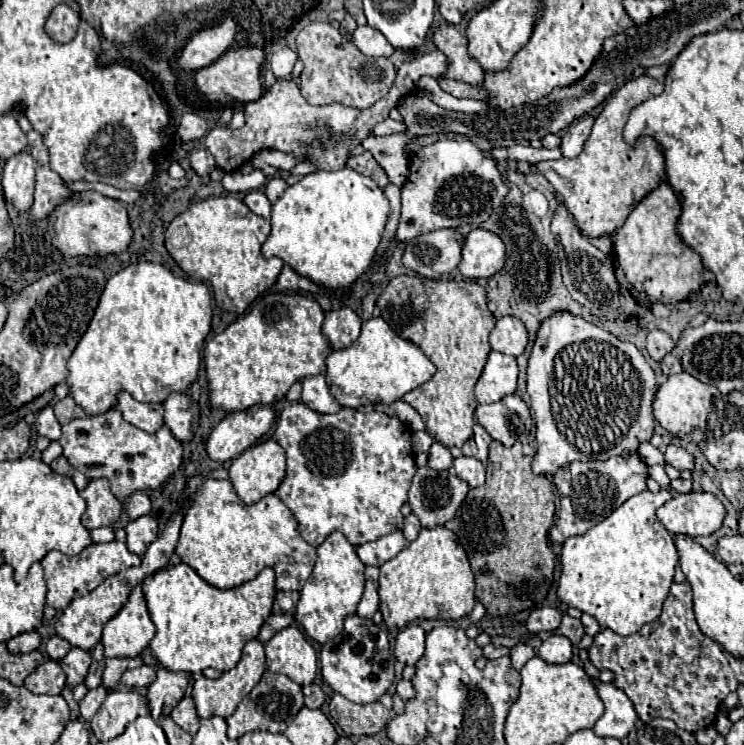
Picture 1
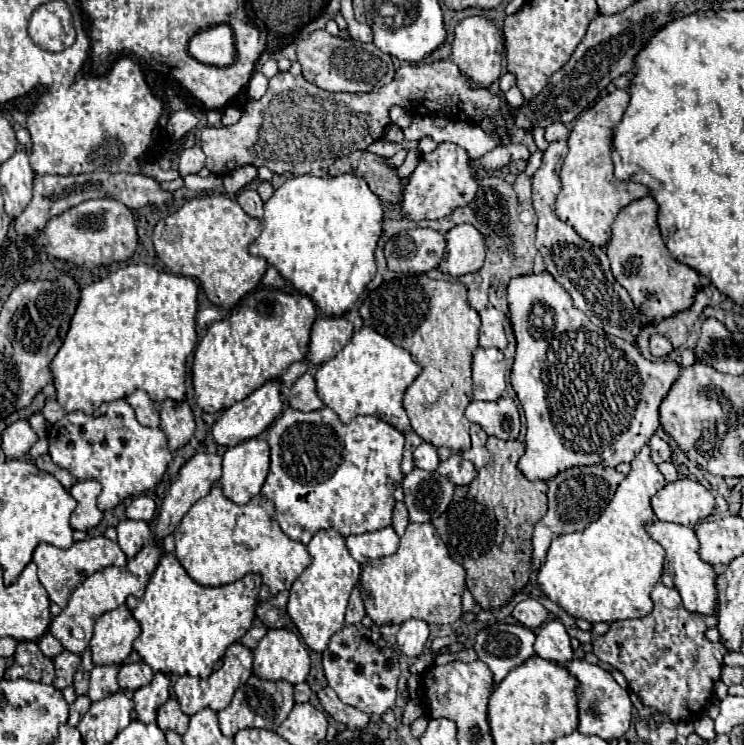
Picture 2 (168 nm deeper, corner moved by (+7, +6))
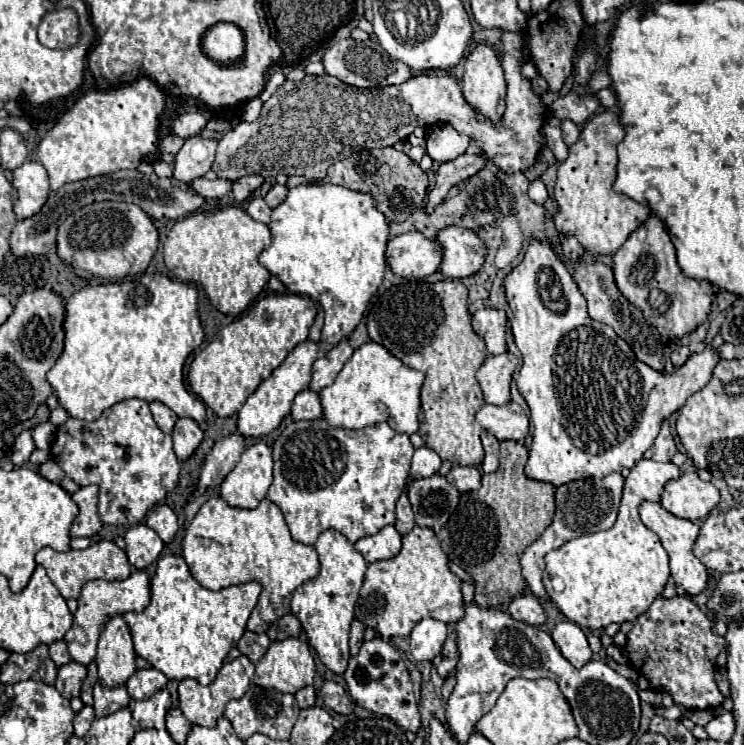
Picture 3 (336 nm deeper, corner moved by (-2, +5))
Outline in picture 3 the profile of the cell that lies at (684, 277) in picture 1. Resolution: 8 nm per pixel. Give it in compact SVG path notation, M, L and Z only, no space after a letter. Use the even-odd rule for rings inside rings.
M649 214L649 218L635 232L631 232L627 242L615 252L613 272L621 294L643 310L645 318L659 330L663 342L681 338L707 320L713 286L681 272L669 232L655 214Z

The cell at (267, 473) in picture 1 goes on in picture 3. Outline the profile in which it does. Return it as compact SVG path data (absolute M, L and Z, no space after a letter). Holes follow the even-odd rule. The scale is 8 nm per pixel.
M257 442L241 454L237 466L219 486L219 496L237 508L255 508L273 482L273 452L265 442Z

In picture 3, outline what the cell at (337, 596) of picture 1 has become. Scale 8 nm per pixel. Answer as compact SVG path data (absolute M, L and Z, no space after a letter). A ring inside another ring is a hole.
M333 528L325 530L319 536L319 540L315 542L315 550L319 554L321 570L313 580L303 582L295 590L291 600L291 612L301 620L309 644L315 648L319 660L335 674L343 674L349 658L349 626L353 620L355 602L363 584L367 562L355 550L355 546Z

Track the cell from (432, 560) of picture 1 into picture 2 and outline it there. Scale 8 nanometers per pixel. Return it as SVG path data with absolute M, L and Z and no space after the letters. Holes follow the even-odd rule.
M410 523L400 537L400 547L390 557L380 557L362 565L360 587L366 615L376 625L402 625L408 619L422 619L426 623L446 625L462 615L460 595L466 573L462 565L454 563L446 545L436 535L432 523Z

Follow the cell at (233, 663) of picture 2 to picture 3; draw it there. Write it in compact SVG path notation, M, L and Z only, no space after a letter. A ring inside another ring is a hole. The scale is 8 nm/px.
M239 656L233 662L223 664L223 668L219 670L215 682L211 682L209 686L201 686L197 680L191 680L191 678L181 680L179 682L179 708L191 724L211 728L217 722L217 718L223 716L227 702L233 700L233 698L241 698L247 692L247 688L251 686L253 676L255 676L255 664L247 656Z

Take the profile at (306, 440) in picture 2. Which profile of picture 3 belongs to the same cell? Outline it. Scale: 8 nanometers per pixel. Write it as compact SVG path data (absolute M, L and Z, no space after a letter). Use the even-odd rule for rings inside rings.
M325 418L291 422L283 428L273 444L275 478L267 492L267 498L281 508L293 540L303 544L315 544L321 532L325 532L327 528L335 528L351 544L355 544L359 538L373 536L387 524L395 524L395 504L403 494L413 452L415 448L409 436L395 432L385 422L365 426L361 430L333 428Z

